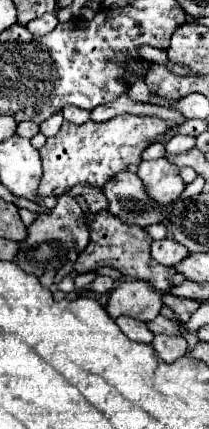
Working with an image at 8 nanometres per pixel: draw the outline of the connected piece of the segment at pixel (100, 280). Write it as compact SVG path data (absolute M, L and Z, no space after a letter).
M98 276L90 286L92 286L92 290L94 290L94 292L104 294L104 292L110 292L110 290L112 290L114 280L112 280L112 278L106 278L106 276Z

